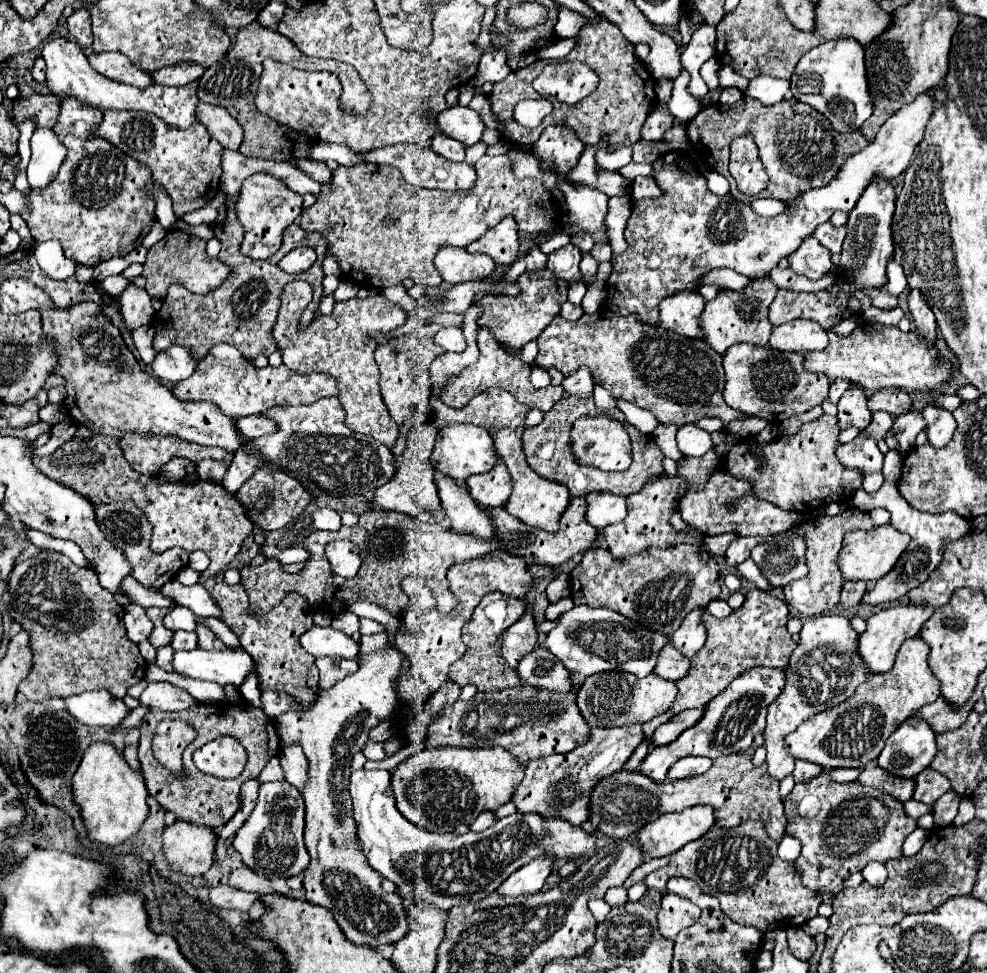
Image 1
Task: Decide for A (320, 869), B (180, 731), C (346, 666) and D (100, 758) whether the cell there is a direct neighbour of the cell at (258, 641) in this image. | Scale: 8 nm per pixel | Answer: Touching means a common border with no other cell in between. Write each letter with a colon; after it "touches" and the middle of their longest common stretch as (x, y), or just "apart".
A: touches (312, 704)
B: apart
C: touches (317, 673)
D: apart

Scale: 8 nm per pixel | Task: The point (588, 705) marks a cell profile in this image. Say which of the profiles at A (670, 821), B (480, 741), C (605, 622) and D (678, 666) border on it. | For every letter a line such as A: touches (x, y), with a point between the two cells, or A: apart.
A: apart
B: touches (579, 707)
C: touches (619, 670)
D: touches (664, 678)

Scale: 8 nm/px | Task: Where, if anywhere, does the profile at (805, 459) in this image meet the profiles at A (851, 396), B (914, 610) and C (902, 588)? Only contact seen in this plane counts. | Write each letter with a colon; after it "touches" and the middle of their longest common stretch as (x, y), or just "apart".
A: touches (837, 423)
B: apart
C: touches (854, 494)

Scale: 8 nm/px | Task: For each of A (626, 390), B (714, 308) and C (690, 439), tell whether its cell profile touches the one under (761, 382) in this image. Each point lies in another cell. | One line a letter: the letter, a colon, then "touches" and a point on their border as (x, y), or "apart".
A: touches (723, 391)
B: touches (744, 342)
C: apart

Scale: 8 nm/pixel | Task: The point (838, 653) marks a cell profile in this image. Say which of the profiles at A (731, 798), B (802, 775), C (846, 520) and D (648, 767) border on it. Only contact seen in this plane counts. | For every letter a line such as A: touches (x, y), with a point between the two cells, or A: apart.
A: touches (771, 775)
B: touches (794, 766)
C: touches (819, 614)
D: touches (774, 699)

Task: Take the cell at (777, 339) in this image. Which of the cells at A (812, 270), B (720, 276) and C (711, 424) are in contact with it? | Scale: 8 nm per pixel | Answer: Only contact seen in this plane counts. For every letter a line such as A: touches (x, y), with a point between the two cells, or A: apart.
A: apart
B: apart
C: apart

